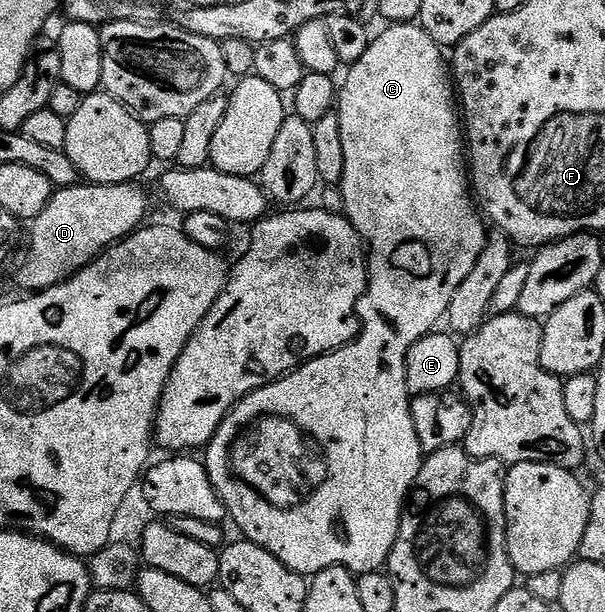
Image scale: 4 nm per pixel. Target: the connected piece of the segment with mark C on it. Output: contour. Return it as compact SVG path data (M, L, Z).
M396 23L387 28L387 31L375 34L371 38L370 48L364 53L364 57L360 57L360 61L353 63L347 70L350 72L346 75L346 84L343 87L341 84L336 95L336 114L340 117L340 137L344 141L344 173L340 184L343 207L341 210L351 225L358 230L358 236L368 252L366 291L358 302L358 336L348 345L330 351L327 355L310 359L290 374L283 375L275 383L264 385L244 397L227 413L220 429L216 429L212 441L204 448L208 477L220 501L224 501L229 522L234 522L242 530L241 538L268 549L268 553L284 561L288 569L307 577L313 577L329 567L347 567L355 576L359 576L383 570L389 564L390 554L396 545L396 537L402 524L402 513L406 510L424 458L420 437L416 437L416 425L412 425L412 396L406 388L408 349L412 349L412 345L416 345L420 337L431 334L437 328L434 326L438 322L446 319L452 293L456 293L456 289L464 285L464 277L472 273L488 238L487 224L472 194L472 180L468 174L467 160L464 158L464 123L456 106L456 88L448 70L447 60L446 63L442 60L443 48L438 46L437 41L421 25Z

